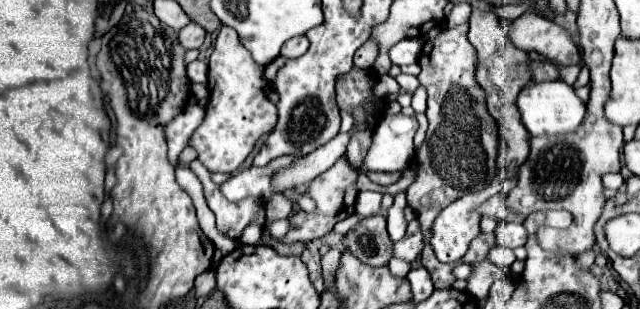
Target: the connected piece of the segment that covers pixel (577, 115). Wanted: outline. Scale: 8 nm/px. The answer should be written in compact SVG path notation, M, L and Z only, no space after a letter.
M547 81L547 83L531 83L517 97L517 107L521 113L521 121L531 133L531 137L541 135L567 135L575 133L585 117L585 103L575 95L573 87L563 81Z

